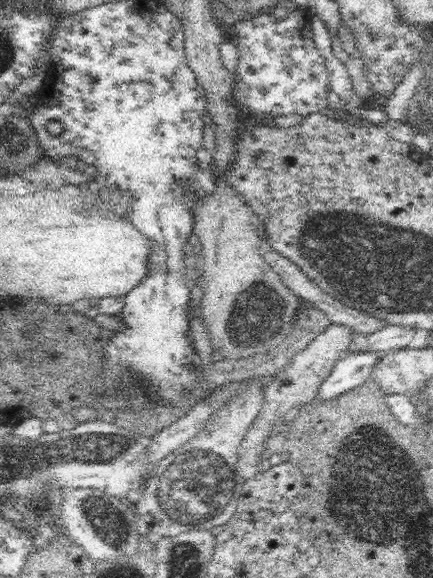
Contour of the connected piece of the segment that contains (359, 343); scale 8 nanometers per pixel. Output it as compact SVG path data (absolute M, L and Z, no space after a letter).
M386 323L377 333L362 337L355 334L354 341L348 351L390 351L390 349L404 349L414 337L414 325L392 325Z

